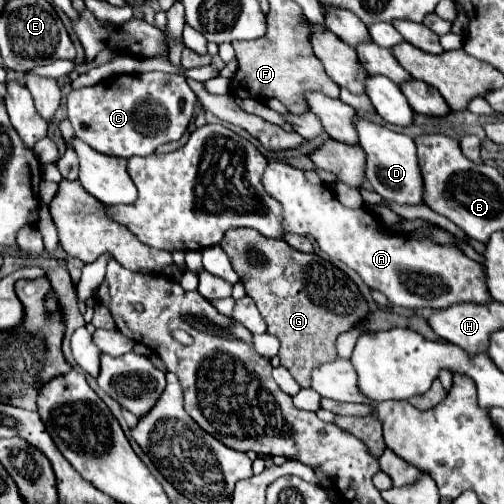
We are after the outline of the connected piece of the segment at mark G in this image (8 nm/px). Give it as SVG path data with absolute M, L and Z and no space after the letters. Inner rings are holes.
M230 229L224 233L220 247L268 323L268 333L280 339L280 363L308 389L312 369L338 359L336 337L370 313L358 285L342 269L316 253L300 253L288 247L286 241L268 239L256 229Z

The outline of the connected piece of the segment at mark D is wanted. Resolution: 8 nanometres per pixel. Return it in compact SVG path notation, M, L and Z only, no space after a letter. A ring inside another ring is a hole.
M356 117L356 129L360 137L360 147L366 153L366 179L370 181L372 189L380 193L386 201L398 205L424 203L424 179L420 177L414 141L404 133L396 133L388 127L376 125L362 117Z

